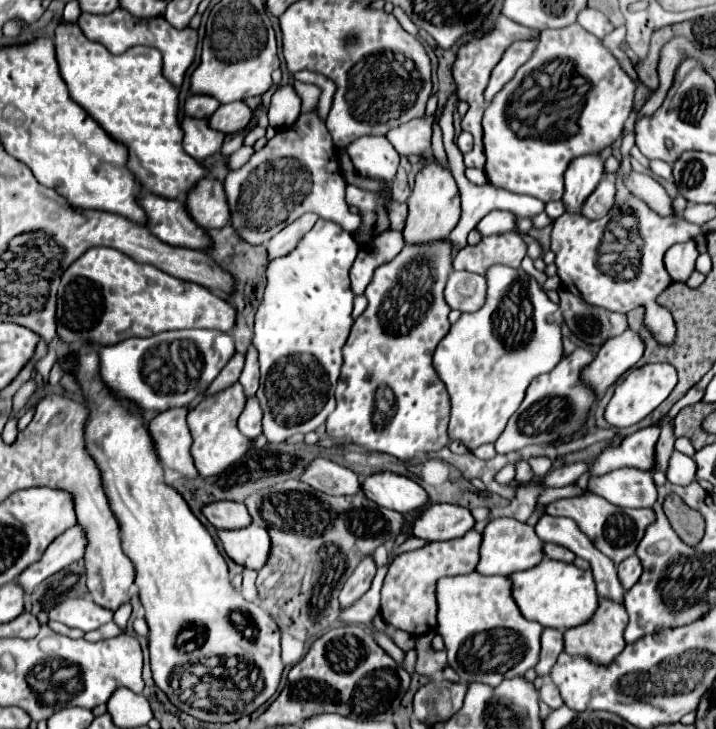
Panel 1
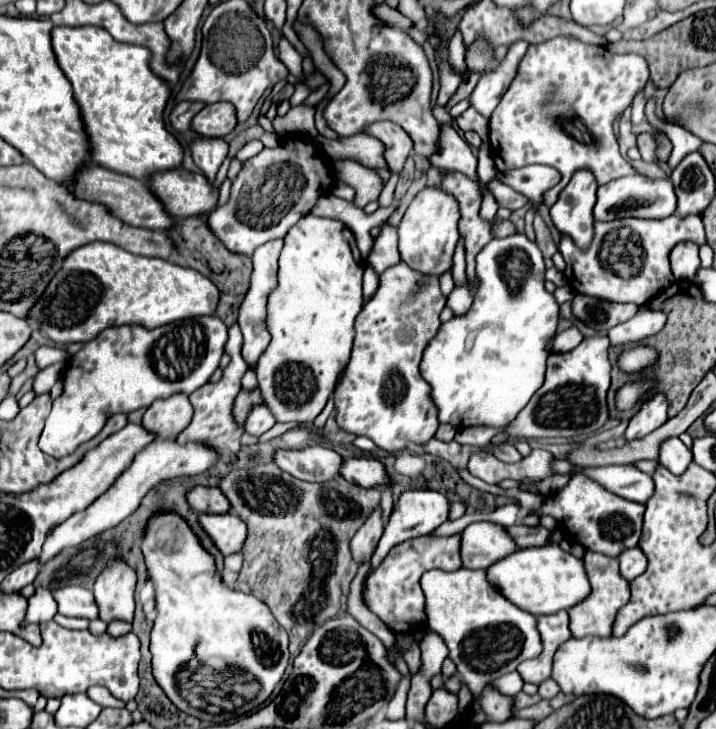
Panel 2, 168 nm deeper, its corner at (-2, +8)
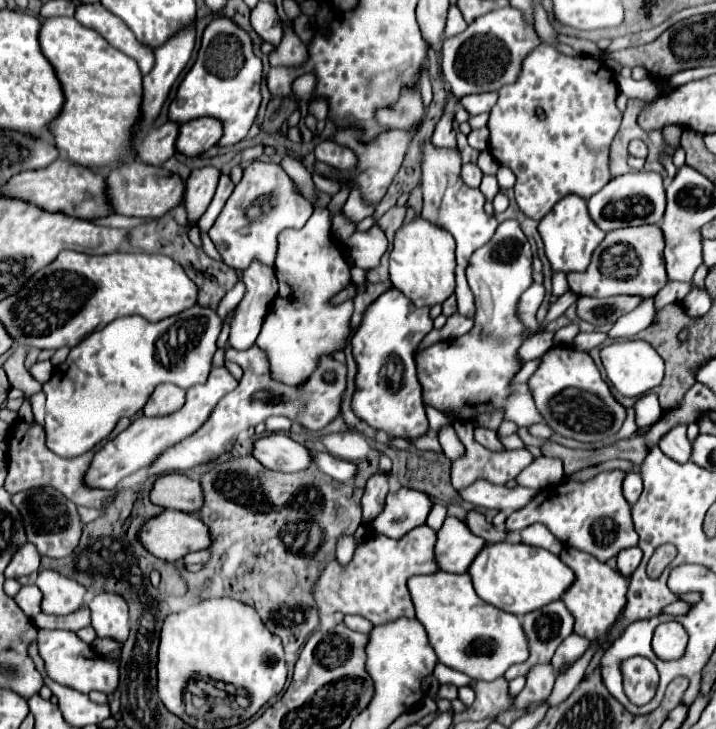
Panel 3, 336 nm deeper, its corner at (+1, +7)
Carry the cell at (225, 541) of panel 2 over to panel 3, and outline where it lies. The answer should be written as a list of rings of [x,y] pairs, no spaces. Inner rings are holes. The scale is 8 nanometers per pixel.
[[[167,509],[145,525],[145,531],[141,531],[141,543],[145,543],[155,557],[177,561],[187,553],[209,549],[213,537],[209,527],[197,515]]]

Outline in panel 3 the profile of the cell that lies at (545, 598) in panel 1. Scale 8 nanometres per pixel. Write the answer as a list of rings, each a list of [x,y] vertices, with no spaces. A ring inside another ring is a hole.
[[[489,543],[481,555],[471,563],[469,575],[477,595],[513,615],[527,615],[535,609],[541,609],[553,601],[559,601],[565,591],[575,583],[573,571],[543,547],[531,547],[525,543]]]

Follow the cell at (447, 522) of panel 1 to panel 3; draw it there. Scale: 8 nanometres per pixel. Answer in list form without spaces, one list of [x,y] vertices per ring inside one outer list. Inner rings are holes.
[[[401,487],[395,495],[387,495],[385,511],[371,523],[371,529],[389,539],[401,539],[411,529],[427,523],[433,501],[429,495]]]

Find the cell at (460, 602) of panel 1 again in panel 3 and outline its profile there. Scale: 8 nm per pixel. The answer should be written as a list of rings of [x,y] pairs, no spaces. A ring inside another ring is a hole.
[[[437,571],[433,575],[417,575],[417,577],[409,579],[409,591],[411,591],[411,599],[415,603],[417,619],[423,623],[423,627],[429,635],[429,643],[435,649],[437,659],[443,665],[457,669],[477,681],[495,681],[495,679],[503,677],[511,665],[527,661],[529,643],[527,643],[527,637],[525,637],[525,631],[521,627],[519,617],[485,603],[475,593],[471,577],[467,573],[455,575],[455,573]]]

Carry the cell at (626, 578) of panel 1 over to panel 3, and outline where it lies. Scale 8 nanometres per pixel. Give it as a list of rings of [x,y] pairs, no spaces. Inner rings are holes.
[[[629,547],[629,549],[621,551],[619,557],[617,557],[617,571],[619,571],[623,577],[631,577],[633,571],[639,567],[641,557],[643,557],[643,553],[641,553],[639,547]]]

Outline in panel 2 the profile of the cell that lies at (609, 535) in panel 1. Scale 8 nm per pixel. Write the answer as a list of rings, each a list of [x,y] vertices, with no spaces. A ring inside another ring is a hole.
[[[576,474],[562,490],[548,494],[542,506],[536,510],[536,514],[552,516],[558,522],[558,528],[568,538],[582,544],[586,550],[616,558],[624,550],[638,546],[644,506],[608,492],[606,488],[602,488],[598,482],[594,482],[584,474]]]

